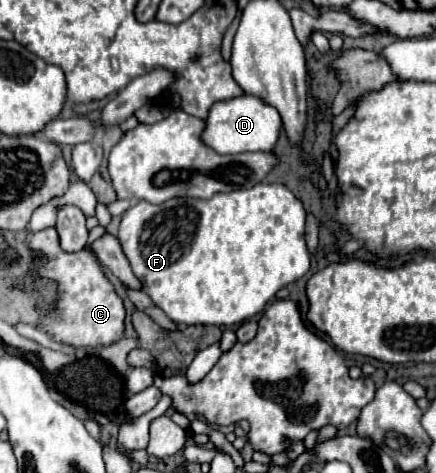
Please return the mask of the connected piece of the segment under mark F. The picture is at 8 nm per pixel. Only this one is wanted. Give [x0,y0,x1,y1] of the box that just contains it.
[119,183,309,325]

